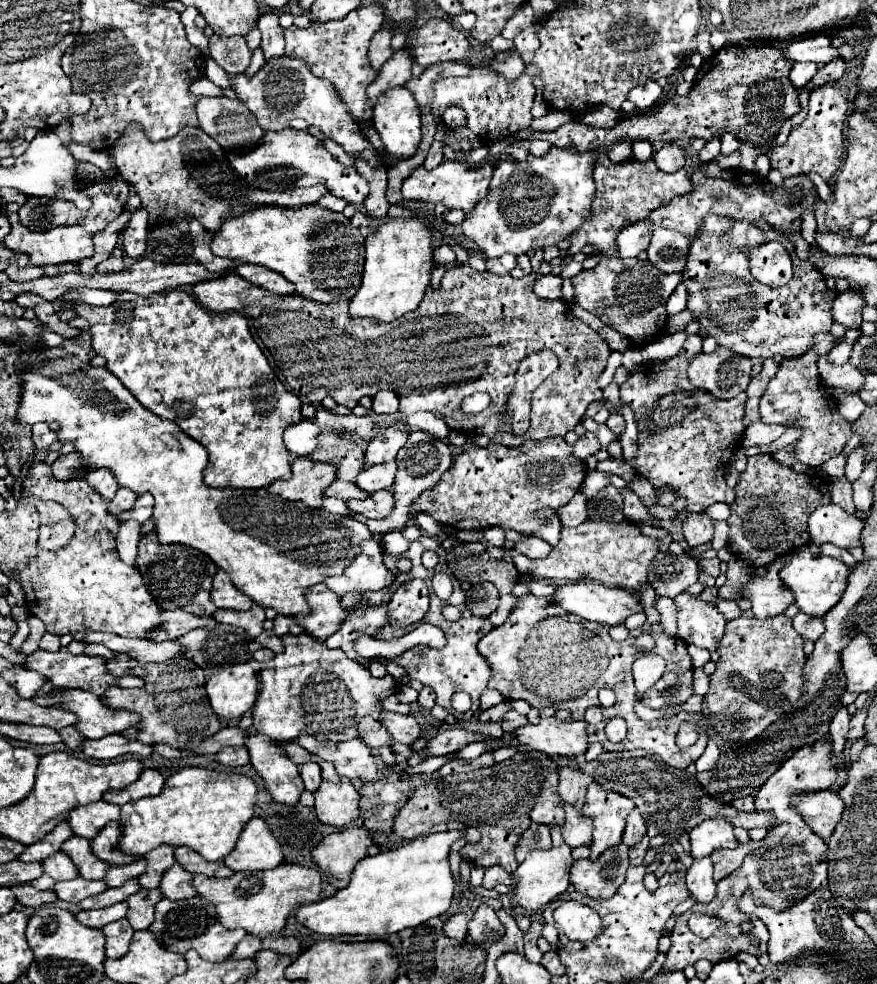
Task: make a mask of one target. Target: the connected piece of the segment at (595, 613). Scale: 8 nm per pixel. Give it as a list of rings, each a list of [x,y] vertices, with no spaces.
[[[567,583],[567,585],[561,585],[561,587],[557,587],[553,601],[557,607],[563,607],[565,611],[569,611],[573,615],[579,615],[587,621],[605,623],[605,625],[621,625],[621,623],[625,623],[625,619],[629,615],[643,611],[643,605],[633,591],[617,589],[617,587],[605,587],[601,583]]]

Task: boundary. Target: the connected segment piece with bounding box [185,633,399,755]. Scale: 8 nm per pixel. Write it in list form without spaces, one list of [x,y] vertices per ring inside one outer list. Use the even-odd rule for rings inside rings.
[[[307,633],[297,637],[283,635],[283,645],[285,651],[281,655],[275,655],[271,661],[263,663],[261,693],[253,707],[253,725],[249,729],[243,729],[241,733],[231,727],[222,728],[217,735],[205,739],[201,747],[189,747],[189,751],[185,753],[219,753],[226,746],[245,745],[245,741],[241,739],[257,733],[263,733],[281,743],[295,741],[301,733],[309,733],[319,741],[333,741],[337,733],[355,729],[361,717],[379,717],[383,711],[381,701],[389,695],[395,695],[399,689],[397,681],[389,673],[381,679],[375,679],[369,669],[359,665],[357,661],[351,661],[351,689],[347,689],[345,685],[343,689],[339,689],[339,685],[333,687],[333,683],[341,681],[341,677],[343,681],[347,681],[349,659],[341,649],[327,649],[325,643],[313,639]]]

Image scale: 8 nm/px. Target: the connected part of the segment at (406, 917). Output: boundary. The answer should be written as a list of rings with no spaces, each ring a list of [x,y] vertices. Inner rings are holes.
[[[459,831],[433,833],[417,837],[397,849],[381,851],[375,857],[361,859],[345,889],[333,897],[301,905],[295,919],[319,935],[389,935],[405,927],[417,927],[443,915],[453,899],[453,875],[449,869],[449,847],[459,839]]]

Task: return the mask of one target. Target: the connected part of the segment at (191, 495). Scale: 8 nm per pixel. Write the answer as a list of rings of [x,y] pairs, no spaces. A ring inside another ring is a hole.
[[[37,341],[33,345],[21,345],[21,355],[15,361],[15,371],[21,373],[21,401],[17,409],[17,421],[21,425],[35,423],[57,423],[59,443],[79,443],[79,453],[85,469],[109,469],[121,487],[135,493],[151,493],[155,497],[153,523],[161,543],[179,543],[195,547],[197,551],[211,557],[211,561],[223,569],[233,585],[243,591],[253,603],[271,607],[279,615],[305,617],[309,605],[305,601],[305,589],[323,583],[329,575],[343,575],[343,569],[361,553],[361,543],[371,539],[373,533],[365,523],[353,517],[341,517],[323,509],[311,509],[297,501],[285,501],[267,489],[209,489],[203,483],[203,469],[209,463],[207,451],[201,443],[181,431],[175,421],[157,417],[145,409],[129,389],[105,367],[93,367],[89,361],[83,363],[63,347],[53,347],[53,361],[47,361],[47,345]],[[29,351],[41,353],[39,357],[23,357]],[[85,371],[85,383],[61,381],[61,375],[73,375]]]

